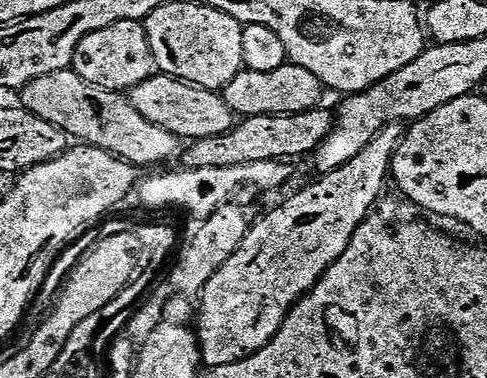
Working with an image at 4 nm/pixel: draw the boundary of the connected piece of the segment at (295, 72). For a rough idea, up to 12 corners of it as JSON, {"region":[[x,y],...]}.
{"region":[[285,64],[242,73],[221,91],[240,118],[320,108],[313,71]]}

